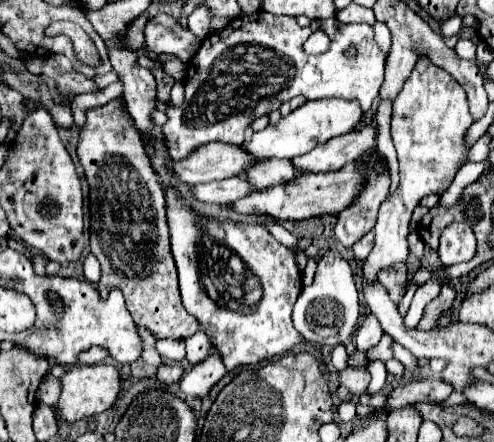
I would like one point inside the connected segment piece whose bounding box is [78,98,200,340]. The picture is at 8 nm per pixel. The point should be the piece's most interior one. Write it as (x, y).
(129, 235)

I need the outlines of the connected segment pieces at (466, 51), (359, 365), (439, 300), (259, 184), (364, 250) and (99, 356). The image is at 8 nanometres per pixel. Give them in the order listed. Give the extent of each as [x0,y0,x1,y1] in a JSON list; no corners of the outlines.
[[456,38,476,60],[348,351,369,370],[418,282,456,330],[244,158,298,190],[354,232,374,260],[78,348,108,364]]

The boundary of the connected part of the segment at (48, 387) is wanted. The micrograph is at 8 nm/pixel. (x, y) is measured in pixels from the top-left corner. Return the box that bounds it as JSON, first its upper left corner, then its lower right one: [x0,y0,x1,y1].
[36,376,60,406]

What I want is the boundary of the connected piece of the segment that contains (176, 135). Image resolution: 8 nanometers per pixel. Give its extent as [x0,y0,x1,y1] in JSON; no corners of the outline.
[162,12,384,160]

